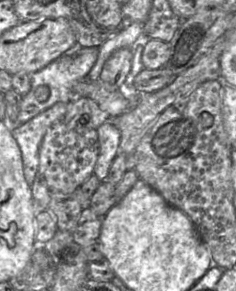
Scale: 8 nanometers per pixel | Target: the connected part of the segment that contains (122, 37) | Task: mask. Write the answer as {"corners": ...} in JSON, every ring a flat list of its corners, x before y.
{"corners":[[124,19,124,28,99,47,97,61,88,74,89,80,100,80,100,74,106,60,118,49,126,47,132,48,142,32,142,24]]}

